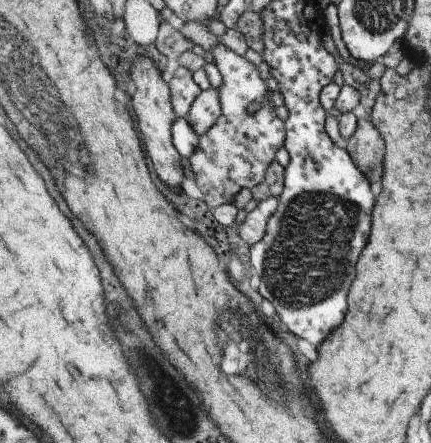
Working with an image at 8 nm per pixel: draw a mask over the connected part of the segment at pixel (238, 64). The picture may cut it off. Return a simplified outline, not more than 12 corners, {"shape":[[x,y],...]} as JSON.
{"shape":[[223,41],[223,116],[189,158],[203,201],[266,180],[287,139],[268,86]]}

